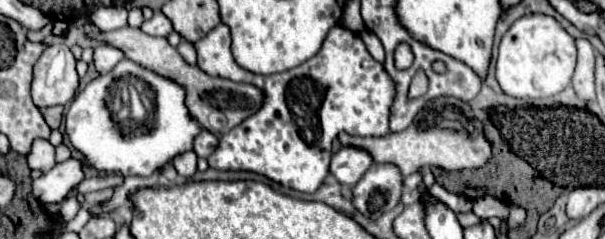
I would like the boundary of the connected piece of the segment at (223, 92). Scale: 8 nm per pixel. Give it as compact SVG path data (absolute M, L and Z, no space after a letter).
M122 27L110 33L98 33L94 35L96 39L104 39L106 43L118 47L124 51L124 55L136 63L140 63L146 69L156 71L158 75L164 75L176 83L180 83L186 89L186 105L190 109L190 113L198 119L198 123L218 135L228 133L230 129L234 129L238 123L242 123L244 119L248 119L250 115L254 115L264 101L264 91L248 85L248 83L234 83L222 77L212 77L206 75L198 65L190 65L182 59L182 55L168 43L168 39L164 37L150 37L146 33L142 33L140 29L130 29L130 27Z

